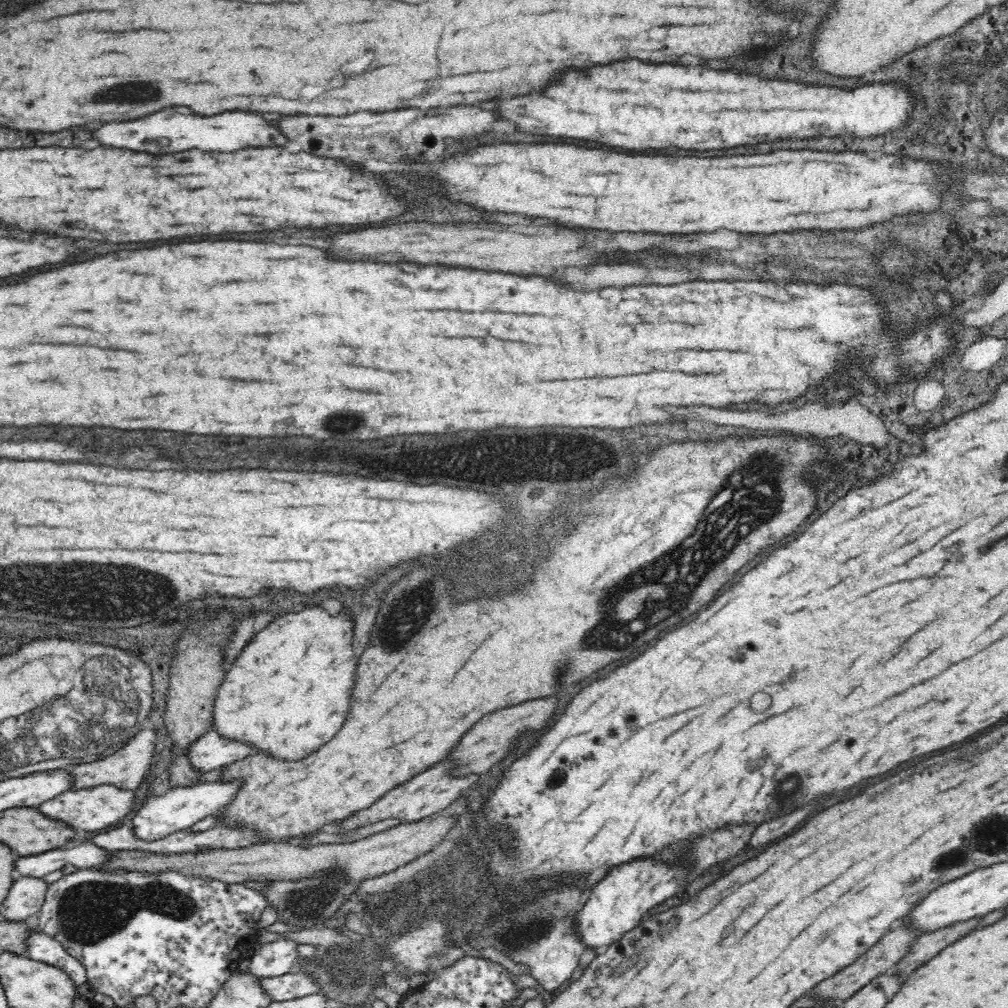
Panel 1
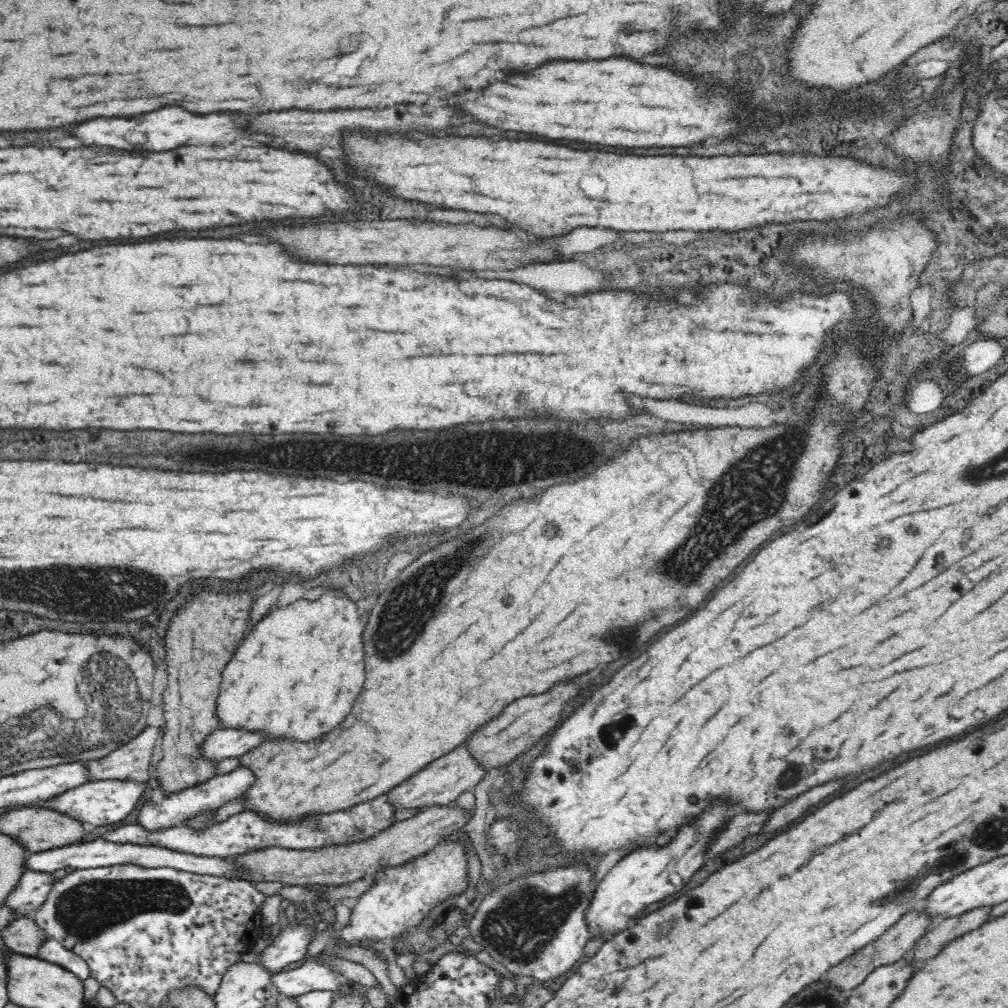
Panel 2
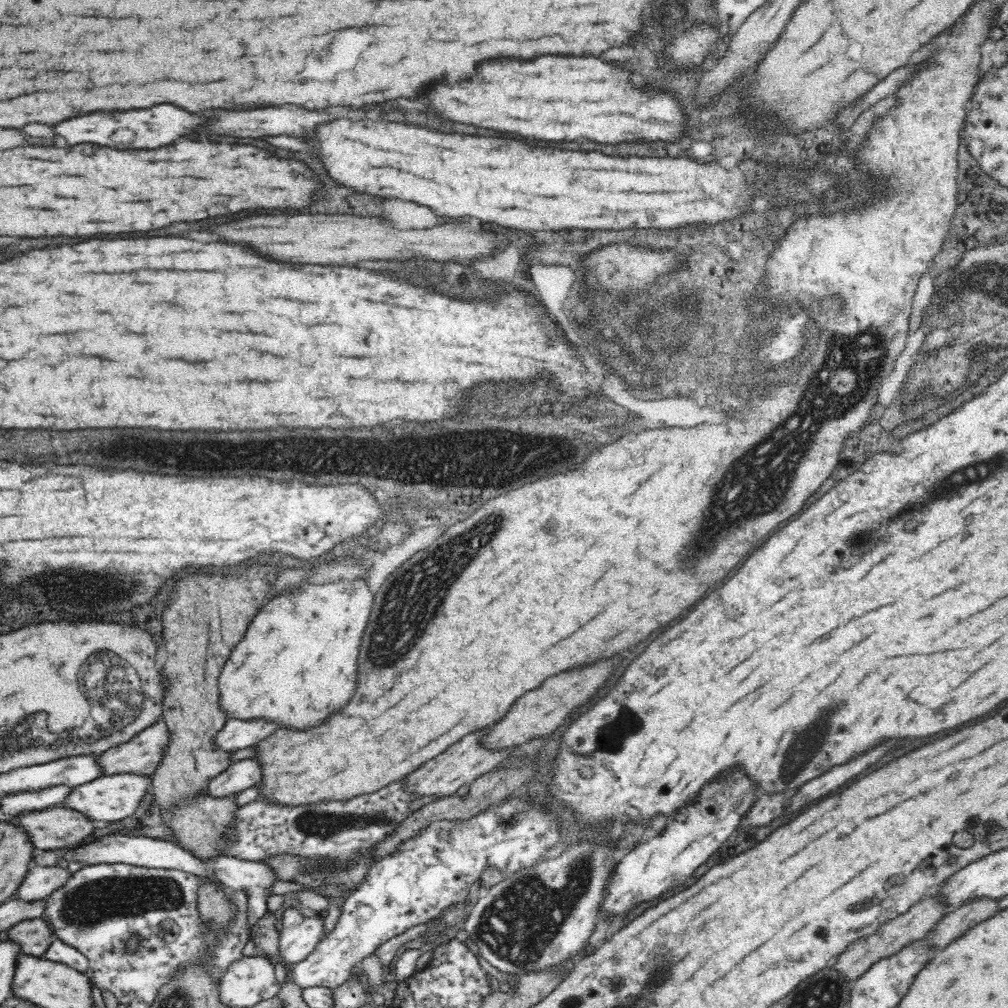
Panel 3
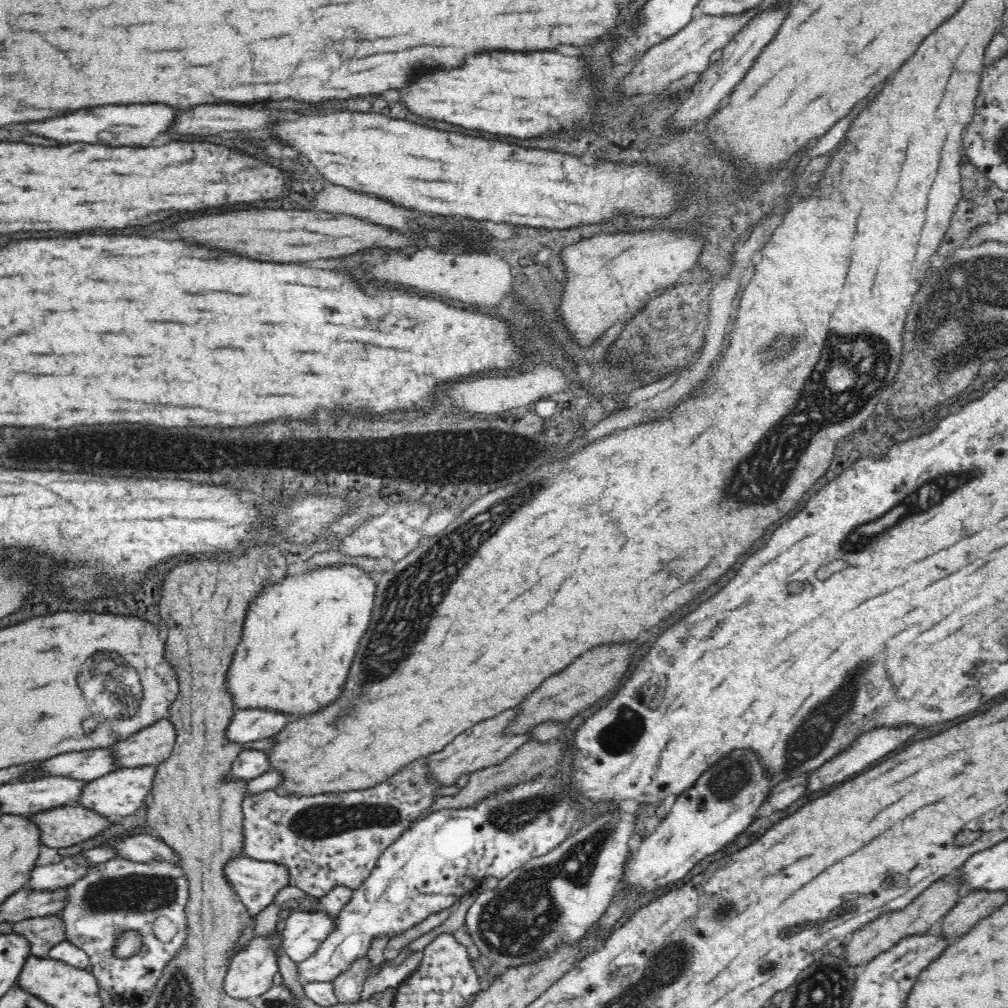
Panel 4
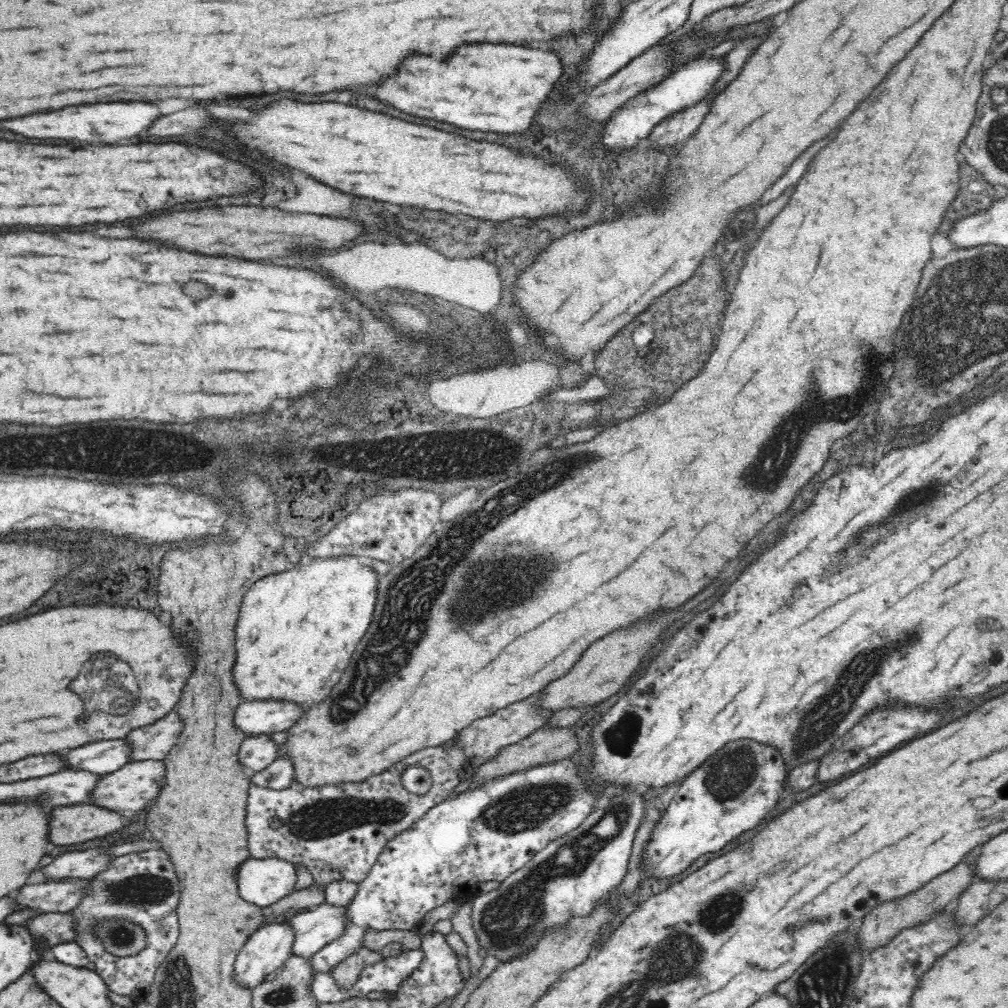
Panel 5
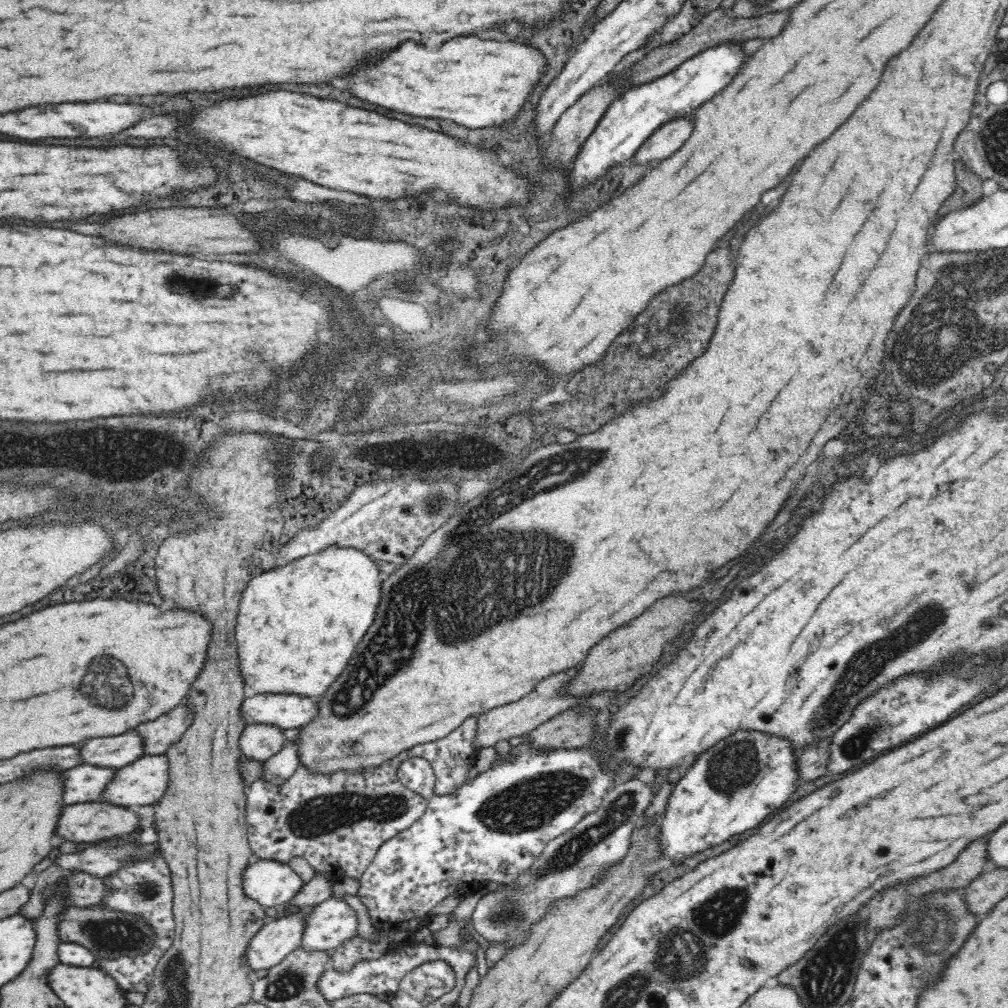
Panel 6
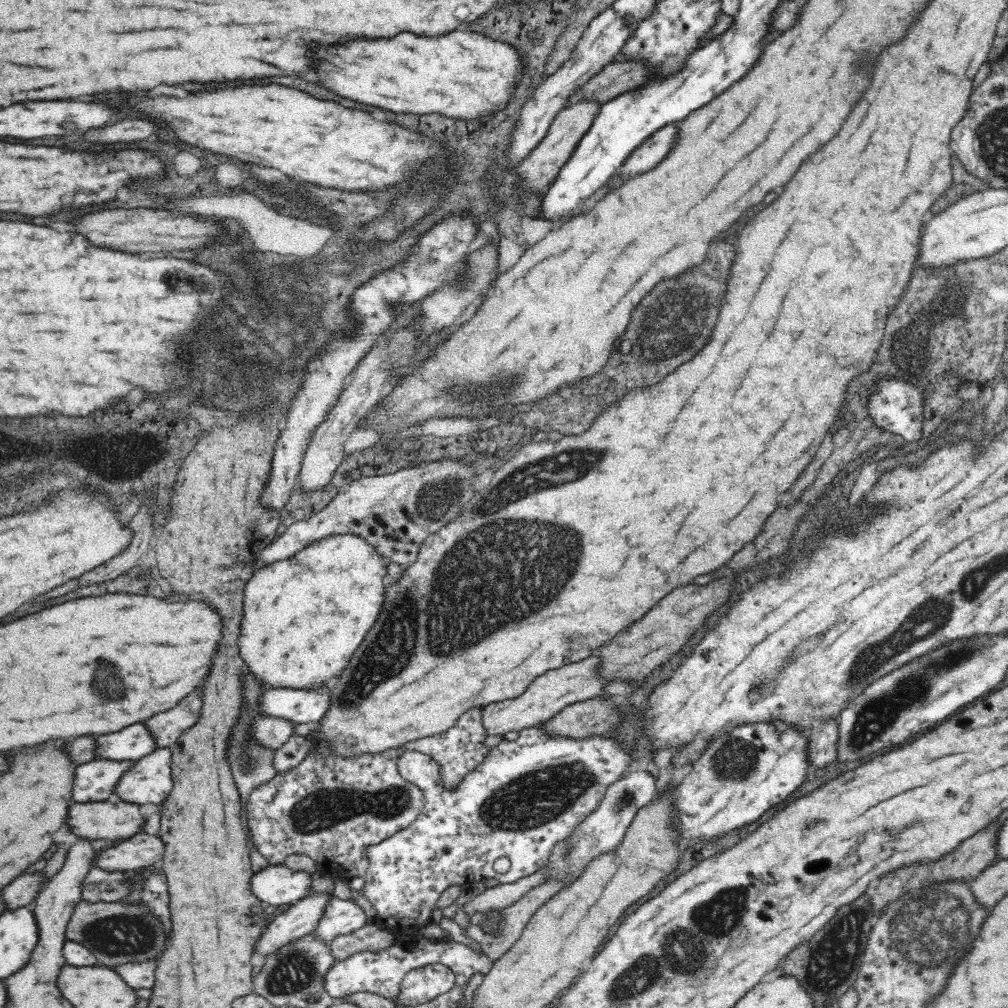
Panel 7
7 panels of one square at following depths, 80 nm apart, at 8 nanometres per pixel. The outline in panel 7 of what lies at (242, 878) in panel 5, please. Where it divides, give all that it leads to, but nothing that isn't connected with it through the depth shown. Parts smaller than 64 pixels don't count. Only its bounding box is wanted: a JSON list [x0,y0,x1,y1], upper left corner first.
[250,864,311,907]

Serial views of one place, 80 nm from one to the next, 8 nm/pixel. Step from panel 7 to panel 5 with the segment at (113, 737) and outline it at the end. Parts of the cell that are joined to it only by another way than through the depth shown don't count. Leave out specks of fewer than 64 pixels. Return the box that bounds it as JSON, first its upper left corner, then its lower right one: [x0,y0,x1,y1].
[61,739,130,776]

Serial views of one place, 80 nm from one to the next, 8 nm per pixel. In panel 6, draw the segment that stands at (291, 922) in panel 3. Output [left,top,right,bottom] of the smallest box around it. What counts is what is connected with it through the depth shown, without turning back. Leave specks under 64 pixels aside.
[300,897,358,951]

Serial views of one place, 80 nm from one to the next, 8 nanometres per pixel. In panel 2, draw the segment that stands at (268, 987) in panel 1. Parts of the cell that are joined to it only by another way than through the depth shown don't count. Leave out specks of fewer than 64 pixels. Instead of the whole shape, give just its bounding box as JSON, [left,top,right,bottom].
[270,961,342,998]

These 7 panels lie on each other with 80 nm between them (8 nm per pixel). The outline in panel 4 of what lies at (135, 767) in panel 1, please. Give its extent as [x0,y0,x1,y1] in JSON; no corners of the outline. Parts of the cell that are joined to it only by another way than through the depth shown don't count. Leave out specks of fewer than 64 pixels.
[110,717,176,769]

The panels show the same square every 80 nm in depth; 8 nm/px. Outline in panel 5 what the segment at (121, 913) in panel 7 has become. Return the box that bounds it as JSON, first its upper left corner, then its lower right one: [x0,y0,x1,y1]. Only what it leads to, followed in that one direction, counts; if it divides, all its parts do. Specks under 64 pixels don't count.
[24,913,147,958]

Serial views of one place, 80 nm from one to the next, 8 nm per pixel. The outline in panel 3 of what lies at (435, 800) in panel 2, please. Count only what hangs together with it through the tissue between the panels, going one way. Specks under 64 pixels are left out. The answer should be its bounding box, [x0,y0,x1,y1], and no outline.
[404,729,510,798]

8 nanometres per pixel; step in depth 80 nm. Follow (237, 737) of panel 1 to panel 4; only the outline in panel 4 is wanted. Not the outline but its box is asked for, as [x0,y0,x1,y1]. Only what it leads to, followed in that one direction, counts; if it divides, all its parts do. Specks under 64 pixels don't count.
[226,566,376,720]

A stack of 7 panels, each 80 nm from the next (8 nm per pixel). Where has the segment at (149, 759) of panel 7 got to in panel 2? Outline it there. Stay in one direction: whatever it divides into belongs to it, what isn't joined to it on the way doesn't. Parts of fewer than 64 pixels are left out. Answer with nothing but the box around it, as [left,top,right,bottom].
[43,779,146,827]

